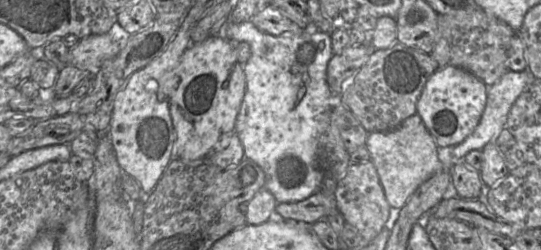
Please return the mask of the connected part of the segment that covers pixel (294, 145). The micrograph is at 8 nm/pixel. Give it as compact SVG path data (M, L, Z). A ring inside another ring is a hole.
M228 21L221 27L217 35L226 38L231 42L247 42L250 46L250 58L246 63L242 64L246 78L246 91L236 119L235 132L239 136L243 145L245 158L256 162L263 169L266 175L264 188L273 194L277 203L291 203L305 200L314 193L320 191L323 187L324 173L320 168L319 137L330 123L328 109L329 107L332 108L332 95L334 94L331 92L327 83L327 66L334 53L332 51L331 34L319 30L312 22L309 23L304 30L304 32L298 35L274 36L259 30L251 21L242 23L233 23Z

